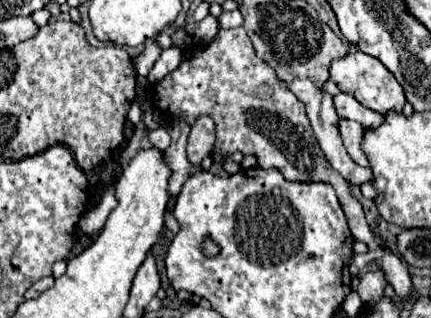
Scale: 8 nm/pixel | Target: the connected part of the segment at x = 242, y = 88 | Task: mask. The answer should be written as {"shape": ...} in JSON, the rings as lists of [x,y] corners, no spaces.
{"shape":[[[218,28],[216,40],[206,46],[192,48],[182,54],[182,62],[176,70],[166,74],[154,86],[156,110],[168,116],[184,116],[192,126],[200,116],[210,116],[216,126],[214,152],[222,156],[230,156],[234,152],[252,154],[258,158],[260,168],[278,168],[286,180],[294,182],[328,182],[334,186],[340,204],[344,206],[344,214],[350,226],[350,232],[356,240],[368,244],[368,252],[362,256],[354,256],[350,264],[350,274],[358,276],[358,272],[370,262],[376,260],[384,270],[386,280],[394,286],[396,296],[406,300],[412,290],[410,274],[404,262],[390,250],[382,248],[382,240],[372,234],[366,224],[362,206],[350,194],[350,184],[328,164],[320,146],[314,138],[310,122],[306,118],[304,104],[288,90],[284,82],[278,80],[276,72],[256,56],[252,42],[246,30],[240,28]]]}

